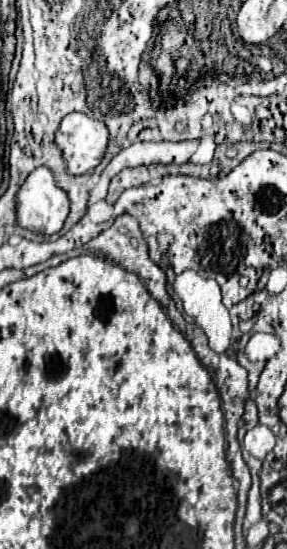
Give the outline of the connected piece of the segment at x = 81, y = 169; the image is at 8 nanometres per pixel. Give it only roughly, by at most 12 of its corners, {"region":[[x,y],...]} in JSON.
{"region":[[67,114],[55,132],[67,172],[91,172],[103,160],[103,122]]}

